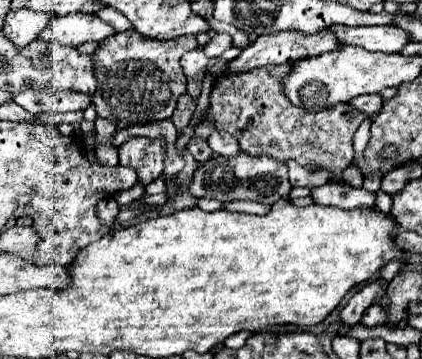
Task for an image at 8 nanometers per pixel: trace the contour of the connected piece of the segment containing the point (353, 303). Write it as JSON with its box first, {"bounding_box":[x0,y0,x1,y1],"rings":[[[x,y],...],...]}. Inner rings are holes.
{"bounding_box":[340,280,384,326],"rings":[[[376,280],[376,282],[368,284],[368,286],[360,288],[360,290],[348,300],[348,304],[342,308],[342,312],[340,312],[340,322],[342,322],[344,326],[354,326],[354,324],[358,324],[360,318],[362,318],[362,314],[364,314],[364,310],[374,302],[374,296],[376,296],[382,288],[384,288],[384,282],[382,282],[382,280]]]}

